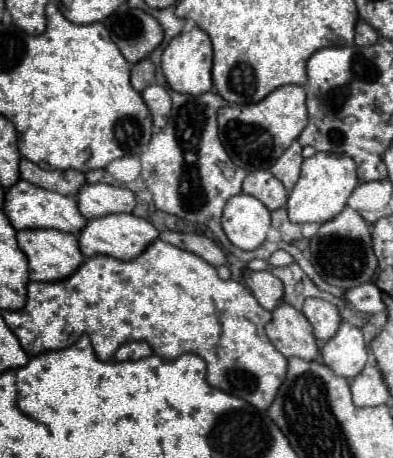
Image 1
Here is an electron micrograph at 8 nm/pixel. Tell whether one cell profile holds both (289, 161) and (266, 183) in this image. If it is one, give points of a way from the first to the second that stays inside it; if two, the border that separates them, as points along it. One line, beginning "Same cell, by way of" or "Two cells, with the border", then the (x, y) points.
Two cells, with the border (269, 170), (276, 178), (278, 178), (278, 180), (280, 180), (280, 182), (282, 182), (282, 184), (286, 187), (286, 190), (289, 191)

